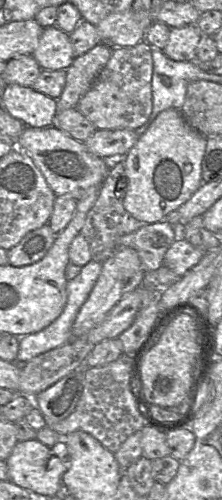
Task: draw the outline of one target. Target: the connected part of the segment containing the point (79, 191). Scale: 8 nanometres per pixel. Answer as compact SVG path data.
M56 125L25 127L16 139L16 145L30 155L56 196L71 196L78 201L91 187L101 185L109 172L106 159L90 152L85 143L74 139Z

